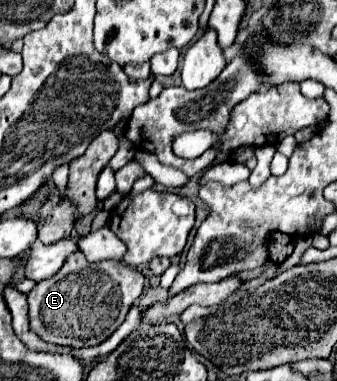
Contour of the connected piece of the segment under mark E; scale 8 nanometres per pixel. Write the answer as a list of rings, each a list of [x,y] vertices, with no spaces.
[[[82,252],[70,254],[62,268],[38,282],[26,296],[30,304],[30,328],[44,340],[58,346],[98,346],[124,322],[134,300],[140,298],[144,276],[122,260],[90,264]]]

